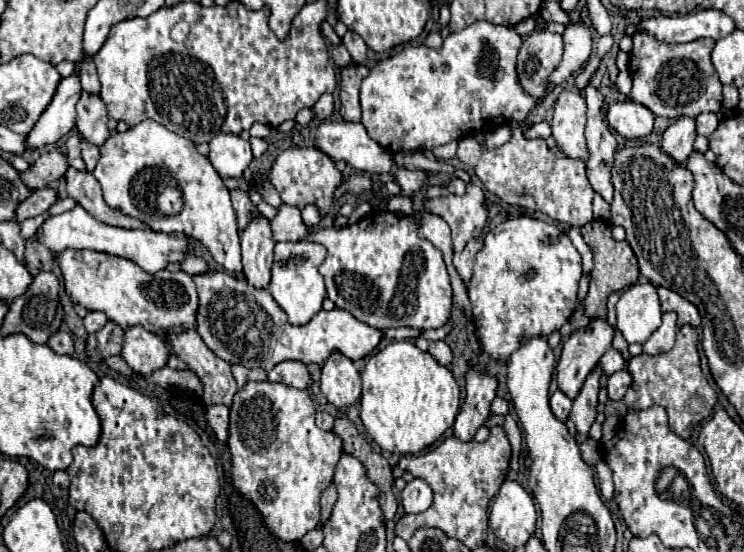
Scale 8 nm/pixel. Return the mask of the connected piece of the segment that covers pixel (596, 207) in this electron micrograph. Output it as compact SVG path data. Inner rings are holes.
M595 193L595 197L593 197L593 217L601 219L601 221L609 221L609 217L611 217L609 205L605 203L605 199L599 193Z

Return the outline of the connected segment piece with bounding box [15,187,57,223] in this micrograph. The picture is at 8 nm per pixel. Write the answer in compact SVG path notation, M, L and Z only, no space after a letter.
M51 187L37 189L25 201L19 203L19 207L15 211L15 217L17 217L19 223L25 221L25 219L29 219L29 217L37 217L37 215L45 213L55 201L57 201L57 193Z

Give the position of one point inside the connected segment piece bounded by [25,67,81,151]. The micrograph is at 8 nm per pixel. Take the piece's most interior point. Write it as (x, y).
(58, 119)

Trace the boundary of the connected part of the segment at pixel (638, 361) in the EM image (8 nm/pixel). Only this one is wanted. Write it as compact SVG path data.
M683 325L677 331L677 341L671 351L661 355L641 353L637 357L631 357L627 363L627 371L633 377L633 385L629 393L623 397L625 405L633 411L649 409L651 405L661 405L669 415L671 429L683 439L689 439L693 427L705 421L713 413L713 407L717 403L717 393L701 373L699 353L697 353L697 331L691 325Z

